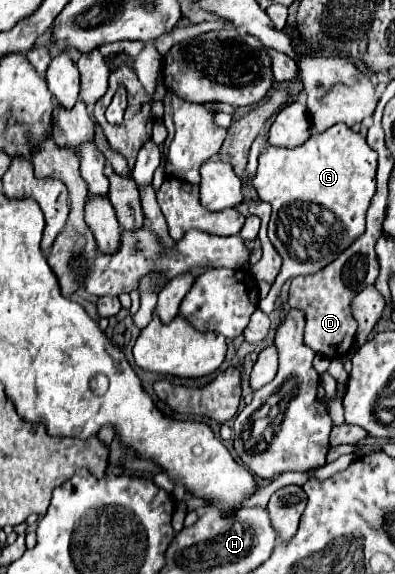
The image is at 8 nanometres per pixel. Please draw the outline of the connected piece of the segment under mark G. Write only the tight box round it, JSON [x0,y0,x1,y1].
[253,125,377,291]

